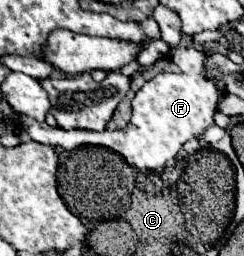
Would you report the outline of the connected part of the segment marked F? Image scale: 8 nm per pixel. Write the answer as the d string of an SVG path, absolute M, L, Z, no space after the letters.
M177 47L177 49L171 49L171 59L179 65L181 73L161 73L157 77L153 77L151 81L147 81L135 95L133 99L133 115L131 115L131 121L127 123L125 129L119 129L119 131L63 131L59 127L49 127L47 123L39 123L39 121L31 121L29 117L23 117L23 127L27 133L29 139L37 141L37 143L45 143L45 145L61 145L63 149L75 149L79 145L103 145L103 147L109 147L113 151L117 151L119 155L123 155L123 159L145 171L159 171L163 167L167 167L171 161L175 161L175 155L179 151L183 151L183 145L199 135L203 135L209 127L215 125L215 115L217 115L217 107L219 107L219 101L223 99L225 95L225 83L219 81L219 79L209 79L207 77L207 55L201 51L201 49L195 49L195 47Z

